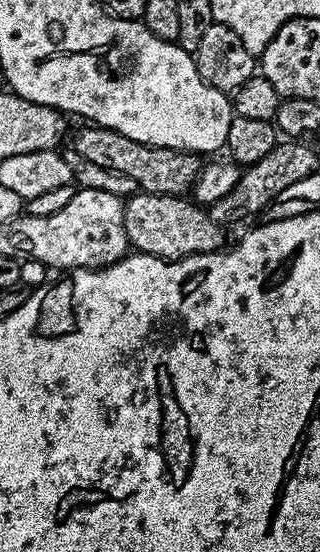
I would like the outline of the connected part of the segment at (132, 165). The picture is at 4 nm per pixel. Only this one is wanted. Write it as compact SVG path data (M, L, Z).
M85 127L89 128L78 130L77 137L71 144L72 151L83 154L83 158L87 158L87 162L95 162L95 166L127 174L127 178L131 178L131 182L142 192L156 196L181 196L192 189L203 171L200 155L179 148L152 148L149 144L135 142L127 138L127 134L119 134L110 128Z

